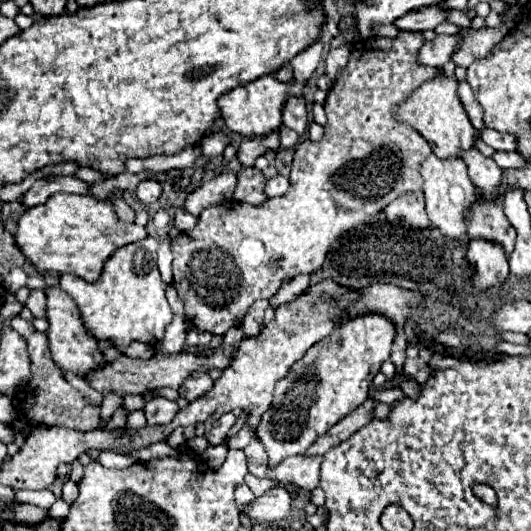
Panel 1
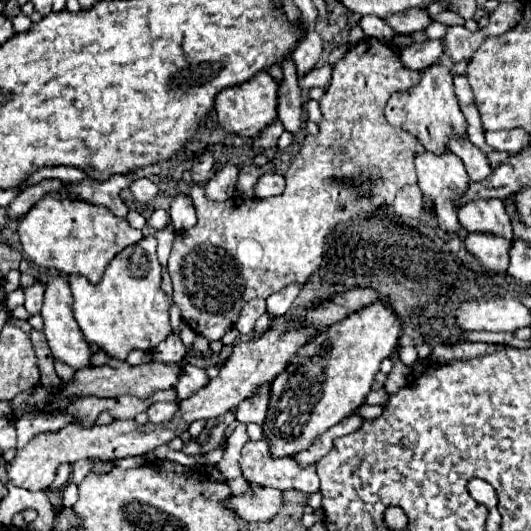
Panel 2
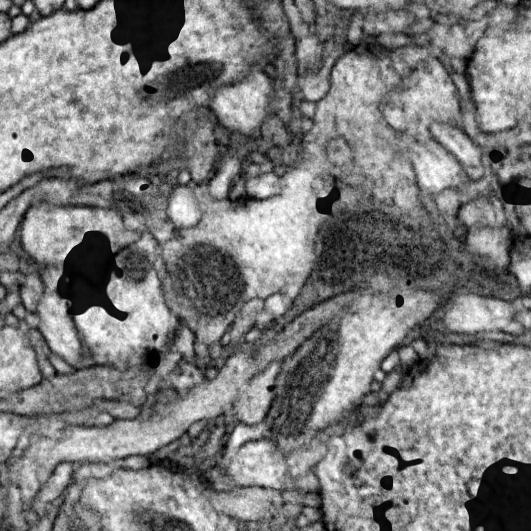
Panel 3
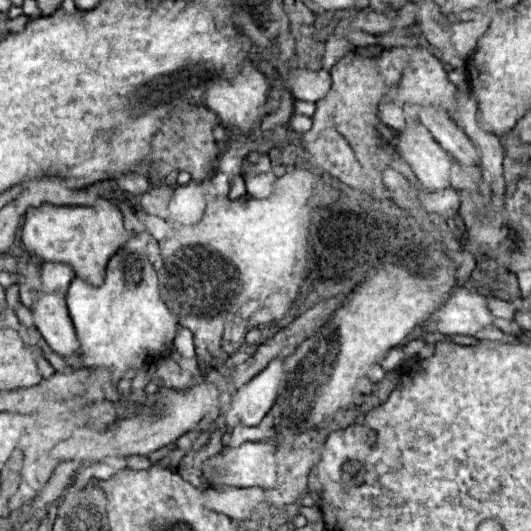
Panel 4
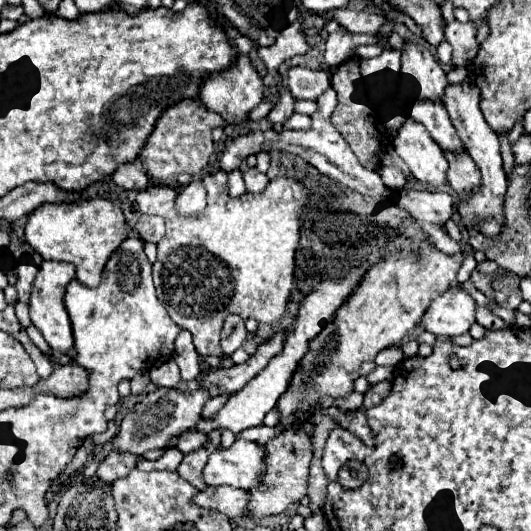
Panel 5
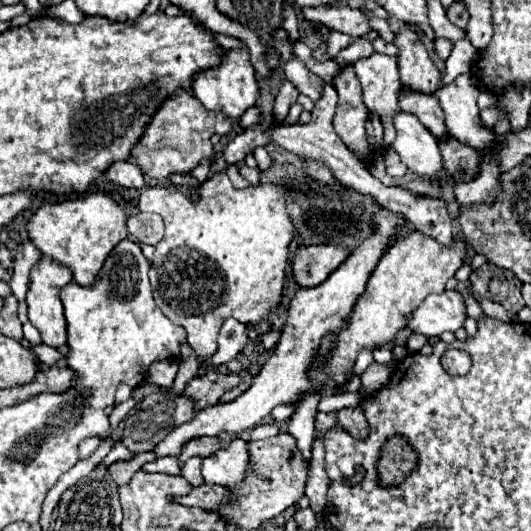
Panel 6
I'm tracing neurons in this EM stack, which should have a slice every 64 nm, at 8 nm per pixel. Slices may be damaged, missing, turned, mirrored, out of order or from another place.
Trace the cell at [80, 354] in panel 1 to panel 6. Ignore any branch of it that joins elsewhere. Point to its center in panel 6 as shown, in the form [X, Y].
[48, 277]

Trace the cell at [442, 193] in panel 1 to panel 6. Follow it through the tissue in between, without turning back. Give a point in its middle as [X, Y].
[418, 149]

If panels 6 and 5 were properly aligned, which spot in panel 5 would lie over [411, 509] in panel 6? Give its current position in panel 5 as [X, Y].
[411, 509]

